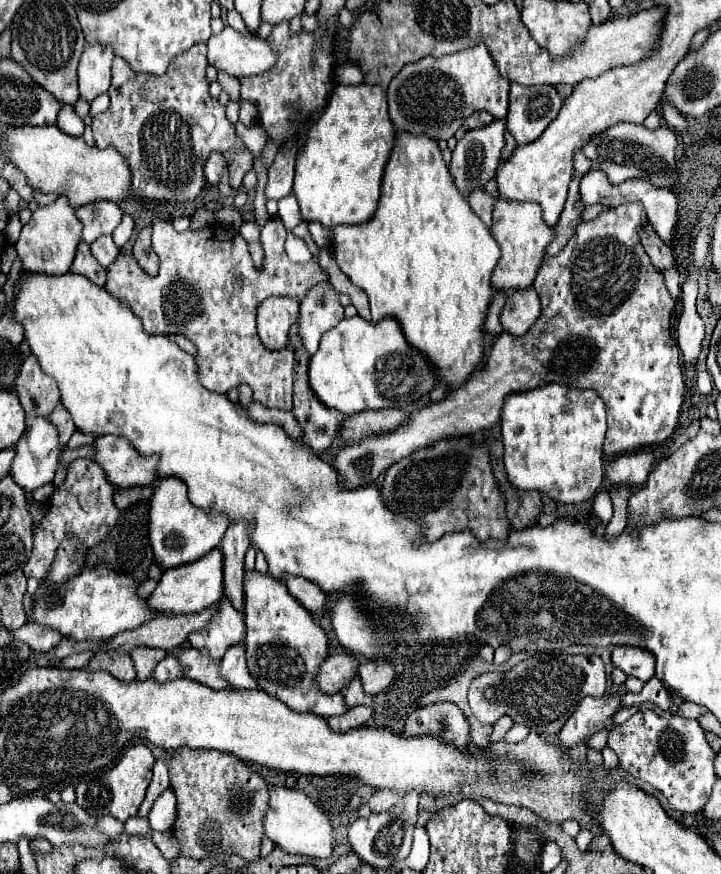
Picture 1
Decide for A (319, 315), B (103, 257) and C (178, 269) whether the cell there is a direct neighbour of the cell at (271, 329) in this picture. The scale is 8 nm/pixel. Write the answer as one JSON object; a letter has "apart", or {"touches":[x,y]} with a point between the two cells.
{"A":{"touches":[298,310]},"B":"apart","C":{"touches":[256,321]}}

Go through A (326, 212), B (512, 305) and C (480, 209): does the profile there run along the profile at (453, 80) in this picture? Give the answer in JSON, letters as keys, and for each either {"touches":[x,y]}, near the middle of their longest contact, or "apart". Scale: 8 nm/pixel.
{"A":{"touches":[388,112]},"B":"apart","C":"apart"}

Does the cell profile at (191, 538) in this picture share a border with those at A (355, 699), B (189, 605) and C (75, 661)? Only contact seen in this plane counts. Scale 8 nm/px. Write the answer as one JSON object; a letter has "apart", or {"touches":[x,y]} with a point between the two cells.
{"A":"apart","B":{"touches":[191,561]},"C":"apart"}

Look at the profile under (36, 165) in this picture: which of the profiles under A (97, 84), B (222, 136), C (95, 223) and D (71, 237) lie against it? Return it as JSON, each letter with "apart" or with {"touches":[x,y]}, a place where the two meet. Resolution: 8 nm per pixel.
{"A":"apart","B":{"touches":[125,159]},"C":{"touches":[98,201]},"D":{"touches":[67,199]}}

